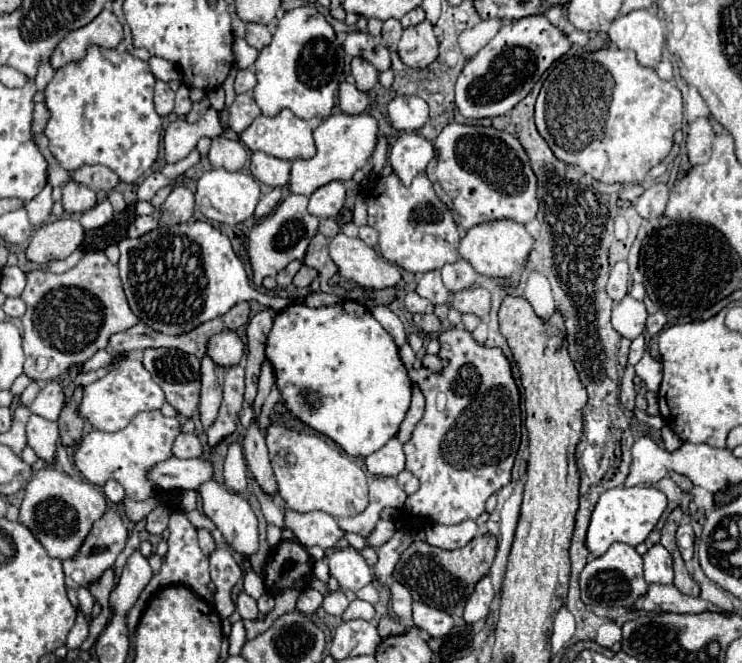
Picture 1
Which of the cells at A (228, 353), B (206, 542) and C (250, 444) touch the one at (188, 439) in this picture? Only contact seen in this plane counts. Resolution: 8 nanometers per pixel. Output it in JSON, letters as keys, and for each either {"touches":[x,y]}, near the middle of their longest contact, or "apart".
{"A":"apart","B":"apart","C":"apart"}

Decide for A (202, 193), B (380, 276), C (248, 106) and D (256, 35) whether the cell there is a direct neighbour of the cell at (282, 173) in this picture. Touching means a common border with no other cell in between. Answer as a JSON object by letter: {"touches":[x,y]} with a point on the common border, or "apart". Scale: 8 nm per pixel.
{"A":{"touches":[254,178]},"B":"apart","C":"apart","D":"apart"}

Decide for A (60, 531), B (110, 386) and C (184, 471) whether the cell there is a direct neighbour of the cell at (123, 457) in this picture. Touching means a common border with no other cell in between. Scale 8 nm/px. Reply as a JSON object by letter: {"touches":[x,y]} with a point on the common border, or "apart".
{"A":{"touches":[94,484]},"B":{"touches":[127,424]},"C":{"touches":[150,468]}}

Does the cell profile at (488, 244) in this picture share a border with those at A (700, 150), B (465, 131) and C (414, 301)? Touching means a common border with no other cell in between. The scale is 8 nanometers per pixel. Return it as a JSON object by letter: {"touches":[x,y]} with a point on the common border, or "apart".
{"A":"apart","B":{"touches":[497,220]},"C":"apart"}

